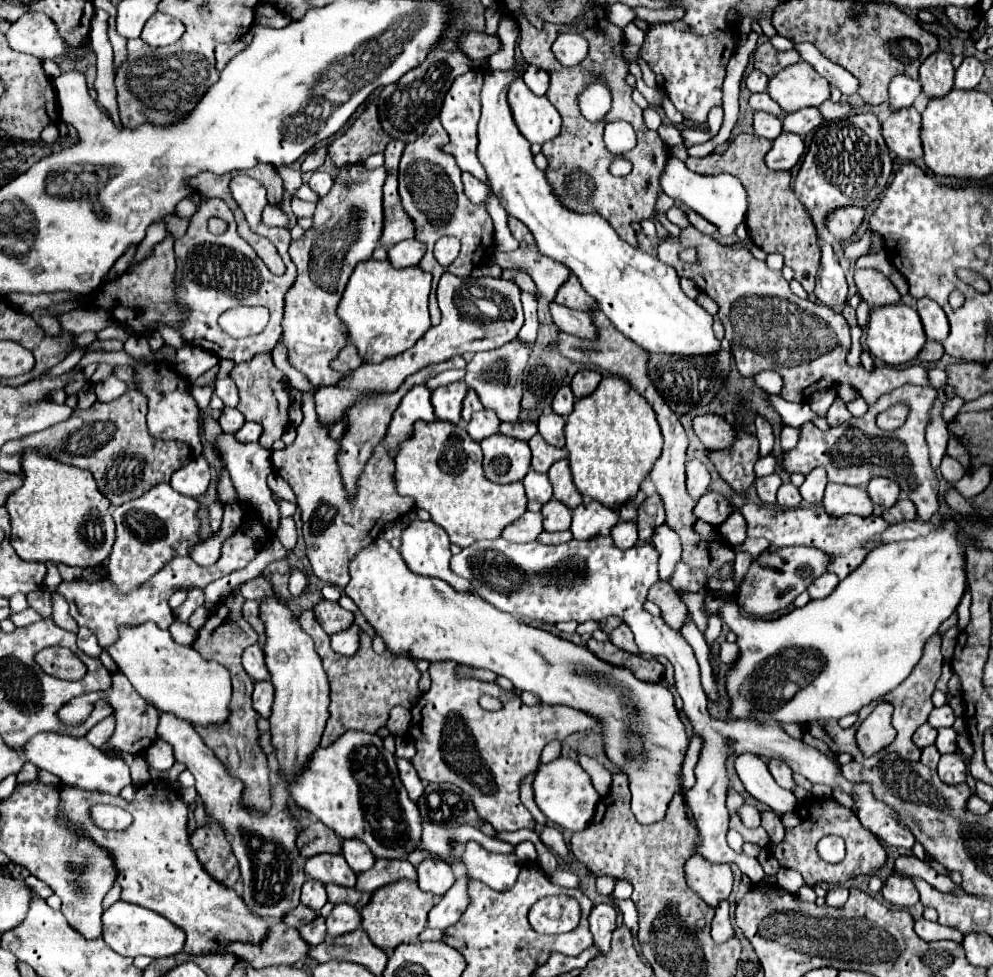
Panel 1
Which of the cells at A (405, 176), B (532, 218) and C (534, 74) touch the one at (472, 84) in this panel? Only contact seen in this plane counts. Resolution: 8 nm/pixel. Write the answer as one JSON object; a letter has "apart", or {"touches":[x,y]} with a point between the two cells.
{"A":{"touches":[447,143]},"B":{"touches":[477,130]},"C":"apart"}

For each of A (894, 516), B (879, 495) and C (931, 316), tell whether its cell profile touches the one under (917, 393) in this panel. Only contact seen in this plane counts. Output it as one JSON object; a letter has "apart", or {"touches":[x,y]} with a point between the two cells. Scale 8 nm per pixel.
{"A":{"touches":[912,503]},"B":{"touches":[886,477]},"C":"apart"}

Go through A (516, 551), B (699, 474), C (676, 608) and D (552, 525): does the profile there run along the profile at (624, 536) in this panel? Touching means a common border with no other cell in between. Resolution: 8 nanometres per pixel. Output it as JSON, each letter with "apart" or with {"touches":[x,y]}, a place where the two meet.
{"A":{"touches":[619,547]},"B":"apart","C":"apart","D":"apart"}

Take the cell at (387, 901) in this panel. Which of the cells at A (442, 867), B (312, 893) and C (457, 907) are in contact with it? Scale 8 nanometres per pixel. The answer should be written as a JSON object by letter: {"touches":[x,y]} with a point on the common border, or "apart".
{"A":{"touches":[424,891]},"B":"apart","C":{"touches":[428,914]}}

